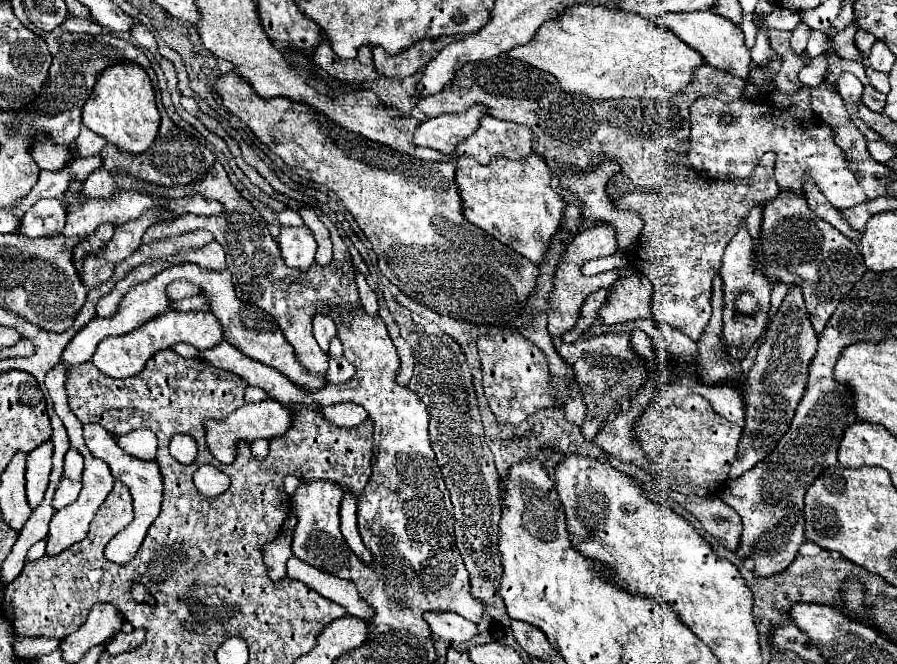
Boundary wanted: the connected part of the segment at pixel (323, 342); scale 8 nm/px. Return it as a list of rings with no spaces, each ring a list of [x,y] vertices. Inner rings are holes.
[[[316,315],[314,317],[314,335],[316,335],[316,341],[318,341],[320,349],[322,351],[328,351],[330,339],[336,335],[334,321],[332,319],[326,319],[324,315]]]

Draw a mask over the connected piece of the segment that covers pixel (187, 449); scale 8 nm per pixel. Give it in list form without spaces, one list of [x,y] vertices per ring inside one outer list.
[[[180,433],[170,439],[170,455],[180,463],[192,463],[196,457],[196,441],[192,435]]]

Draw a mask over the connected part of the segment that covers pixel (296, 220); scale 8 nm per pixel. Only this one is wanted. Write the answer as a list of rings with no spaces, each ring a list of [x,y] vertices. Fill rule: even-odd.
[[[292,209],[278,213],[278,221],[280,221],[282,225],[304,225],[304,221],[302,221],[302,219],[298,217],[298,213],[292,211]]]

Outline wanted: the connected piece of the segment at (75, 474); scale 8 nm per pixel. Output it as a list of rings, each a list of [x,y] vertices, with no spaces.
[[[70,447],[64,457],[64,475],[72,481],[78,481],[82,475],[82,455],[74,447]]]

